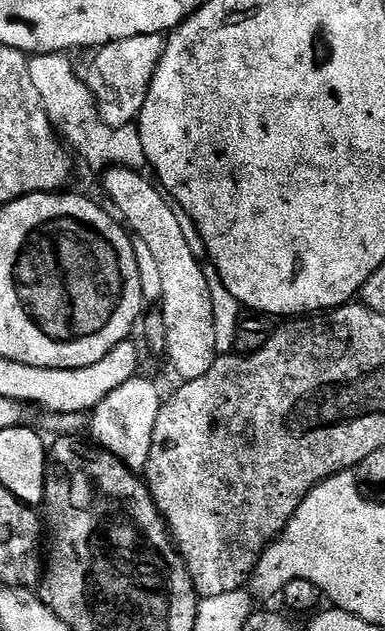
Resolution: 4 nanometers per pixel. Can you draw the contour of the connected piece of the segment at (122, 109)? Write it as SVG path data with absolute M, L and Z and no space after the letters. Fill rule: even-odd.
M159 34L131 36L127 40L109 42L100 49L95 64L87 67L83 78L97 102L99 116L113 129L134 125L147 100L155 68L159 68L159 60L163 60L165 38Z

